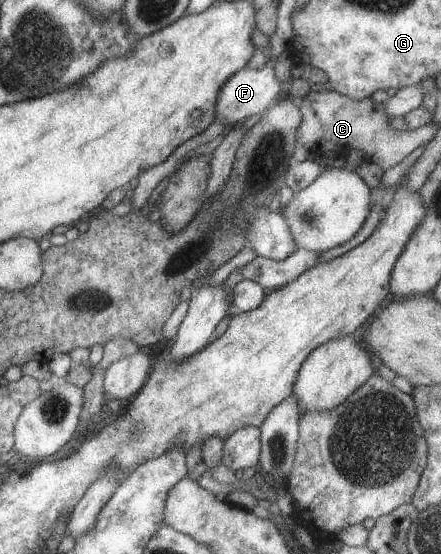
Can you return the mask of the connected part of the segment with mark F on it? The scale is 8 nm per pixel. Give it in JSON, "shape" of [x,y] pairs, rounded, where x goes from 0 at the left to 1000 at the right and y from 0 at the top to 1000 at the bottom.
{"shape":[[[601,116],[590,126],[567,126],[556,119],[537,126],[499,155],[490,191],[485,191],[485,217],[499,218],[508,227],[535,224],[553,213],[576,206],[590,206],[605,191],[630,177],[635,161],[649,162],[649,153],[630,146],[621,135],[617,119]]]}

